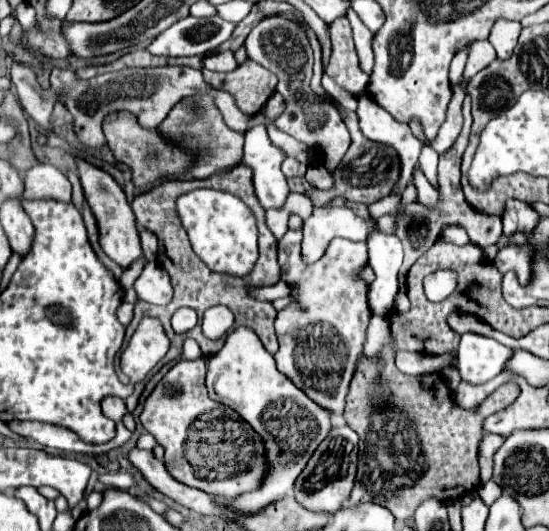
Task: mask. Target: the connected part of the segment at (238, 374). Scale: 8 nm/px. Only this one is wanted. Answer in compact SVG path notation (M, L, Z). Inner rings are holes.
M237 327L231 331L221 351L209 357L207 391L211 399L235 409L263 439L267 473L261 487L237 497L213 495L215 503L225 507L231 515L255 515L293 491L299 473L331 429L329 413L317 407L301 389L277 371L273 355L267 353L257 333L249 327Z

